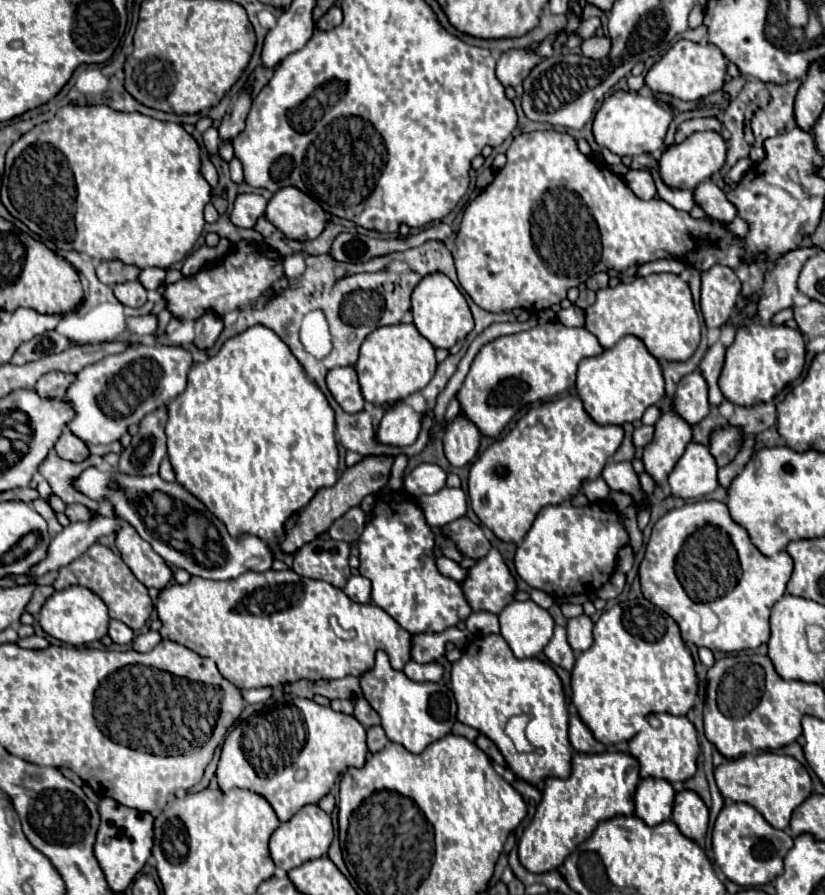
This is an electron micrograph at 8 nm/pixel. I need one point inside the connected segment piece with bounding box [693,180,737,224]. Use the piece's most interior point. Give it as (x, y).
(707, 195)

